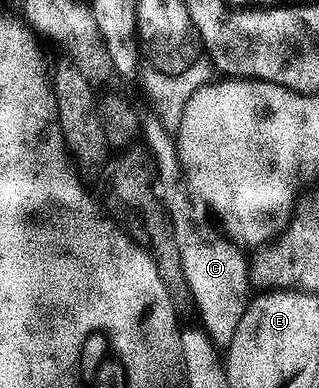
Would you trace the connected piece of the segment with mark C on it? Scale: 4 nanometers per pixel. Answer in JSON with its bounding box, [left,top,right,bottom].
[141,115,248,347]

